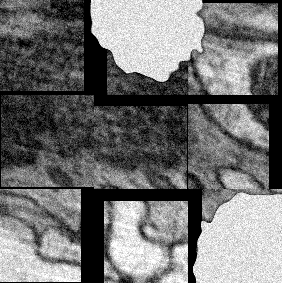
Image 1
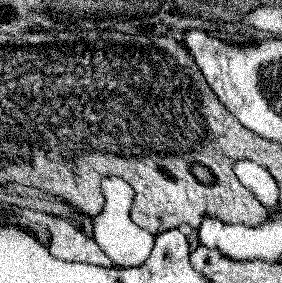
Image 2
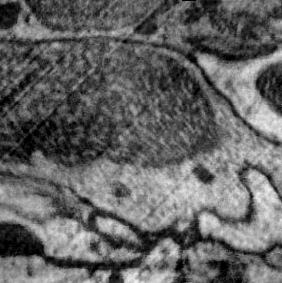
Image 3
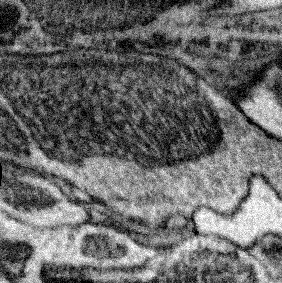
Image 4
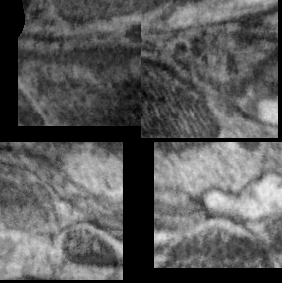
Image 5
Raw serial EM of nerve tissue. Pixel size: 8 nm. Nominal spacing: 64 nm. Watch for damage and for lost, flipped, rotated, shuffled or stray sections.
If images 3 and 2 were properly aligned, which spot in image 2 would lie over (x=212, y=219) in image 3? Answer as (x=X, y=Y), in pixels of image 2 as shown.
(x=212, y=219)

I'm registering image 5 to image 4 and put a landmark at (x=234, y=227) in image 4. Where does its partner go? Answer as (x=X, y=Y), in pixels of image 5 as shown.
(x=246, y=211)

